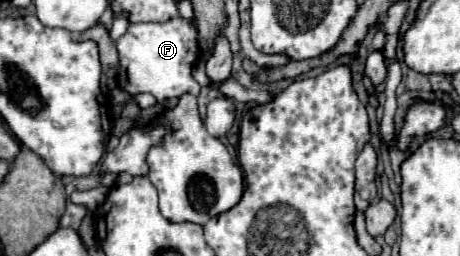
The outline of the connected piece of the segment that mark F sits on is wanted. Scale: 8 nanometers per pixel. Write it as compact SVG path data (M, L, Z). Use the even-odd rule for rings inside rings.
M183 17L167 23L135 23L117 41L119 51L119 87L127 93L151 93L157 101L181 97L185 93L197 95L199 83L193 79L191 69L197 61L197 29Z

